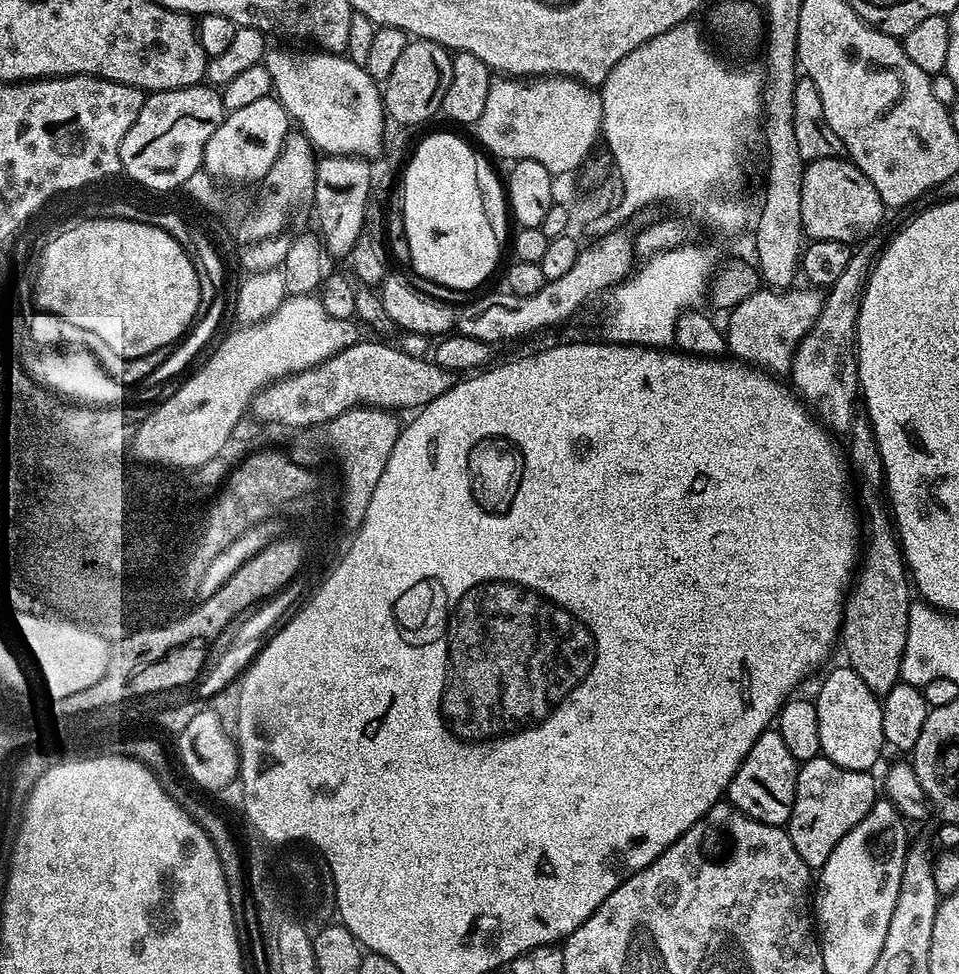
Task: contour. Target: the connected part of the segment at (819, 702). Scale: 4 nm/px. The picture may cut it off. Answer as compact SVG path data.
M849 666L836 668L820 684L820 693L814 696L818 710L818 738L823 756L830 762L842 766L846 770L866 772L875 769L880 760L880 751L885 751L884 735L882 734L882 700L871 692L870 687L862 682L862 678Z

